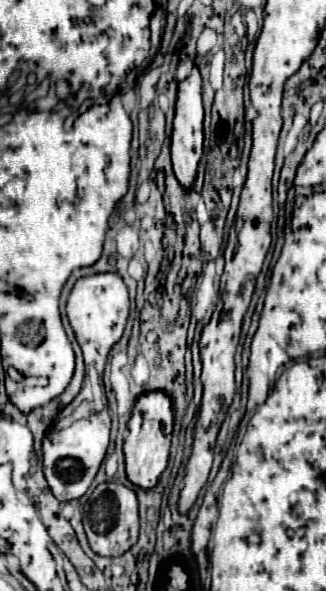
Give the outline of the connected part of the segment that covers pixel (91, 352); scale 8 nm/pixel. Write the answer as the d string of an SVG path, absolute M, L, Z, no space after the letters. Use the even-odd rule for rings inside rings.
M106 272L106 274L86 276L74 284L74 288L68 296L66 314L68 314L70 326L76 334L76 340L82 348L86 370L88 370L88 366L96 366L96 370L102 372L106 358L108 358L108 352L122 338L124 326L128 320L128 308L130 308L128 288L118 274Z

